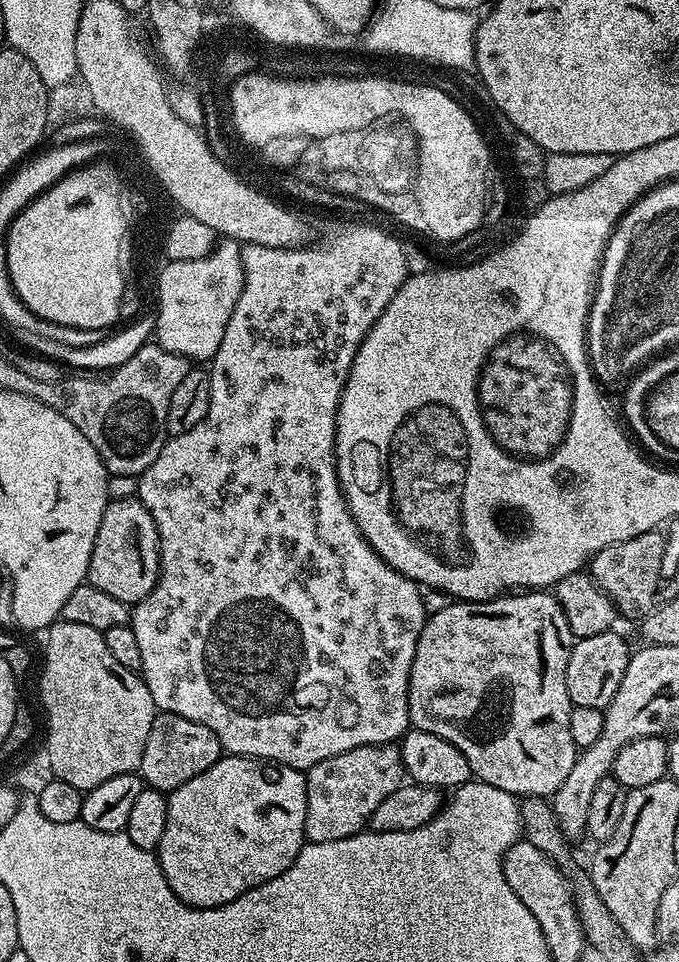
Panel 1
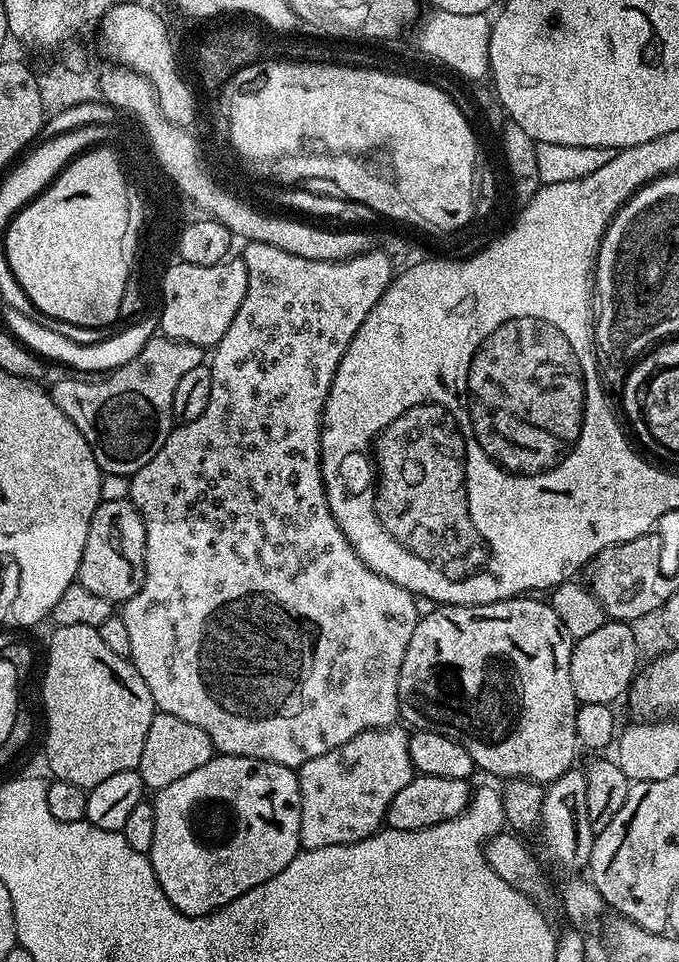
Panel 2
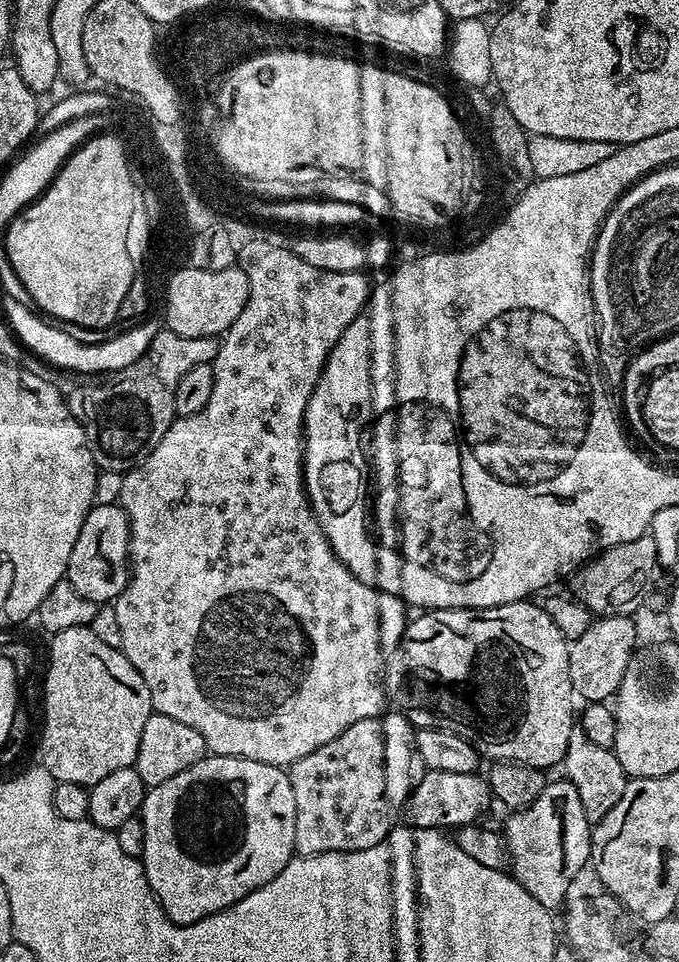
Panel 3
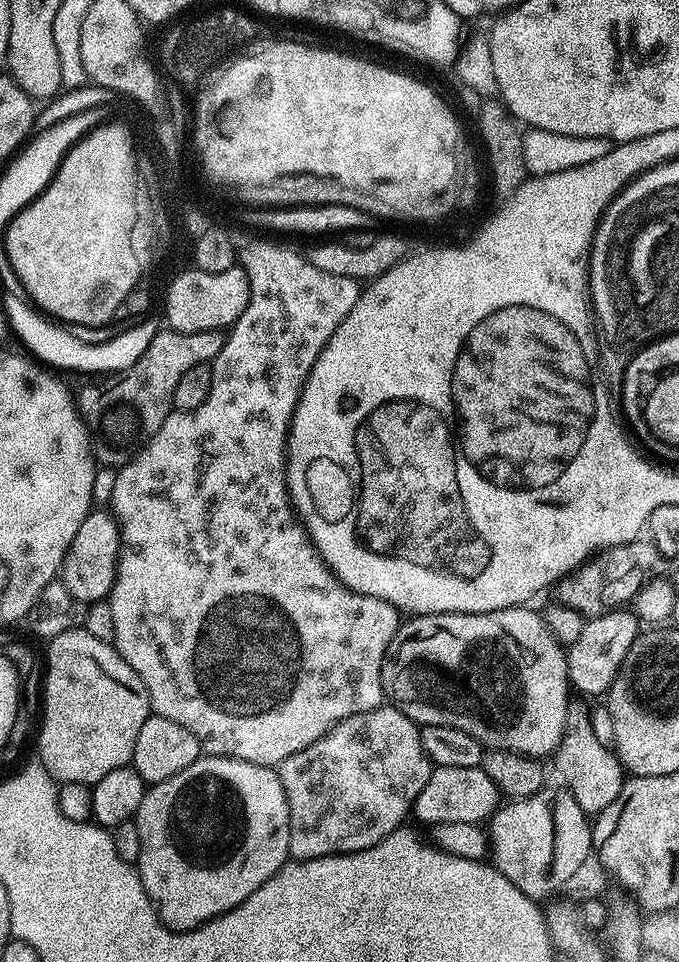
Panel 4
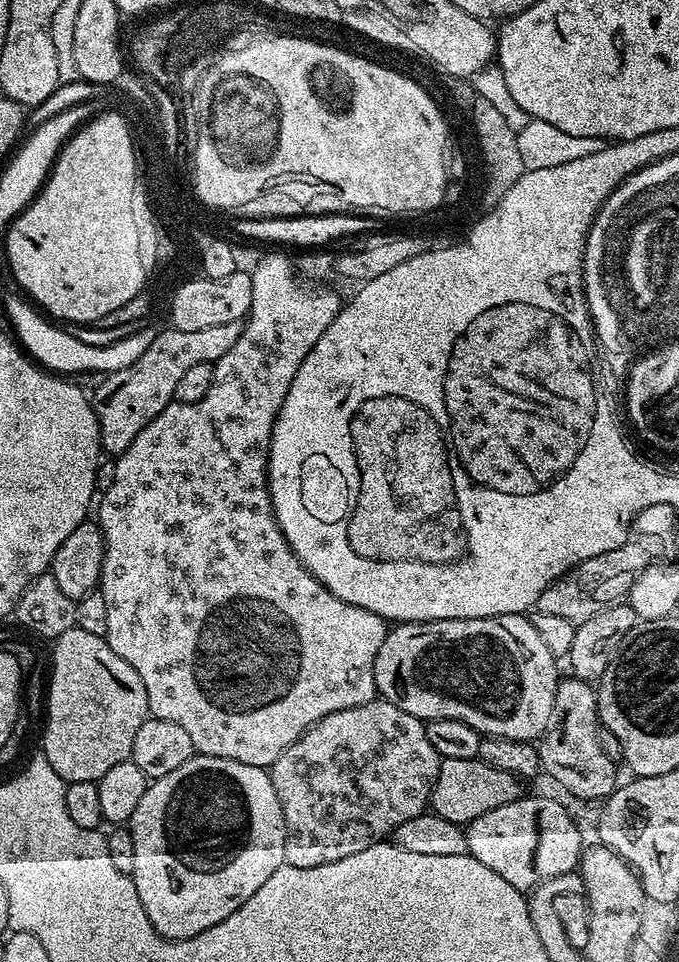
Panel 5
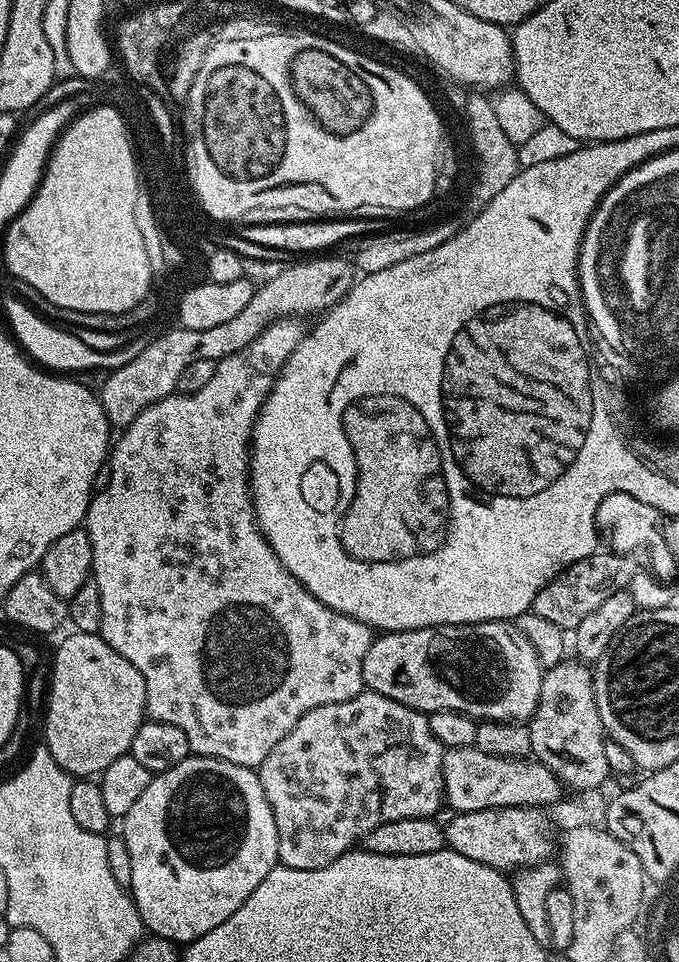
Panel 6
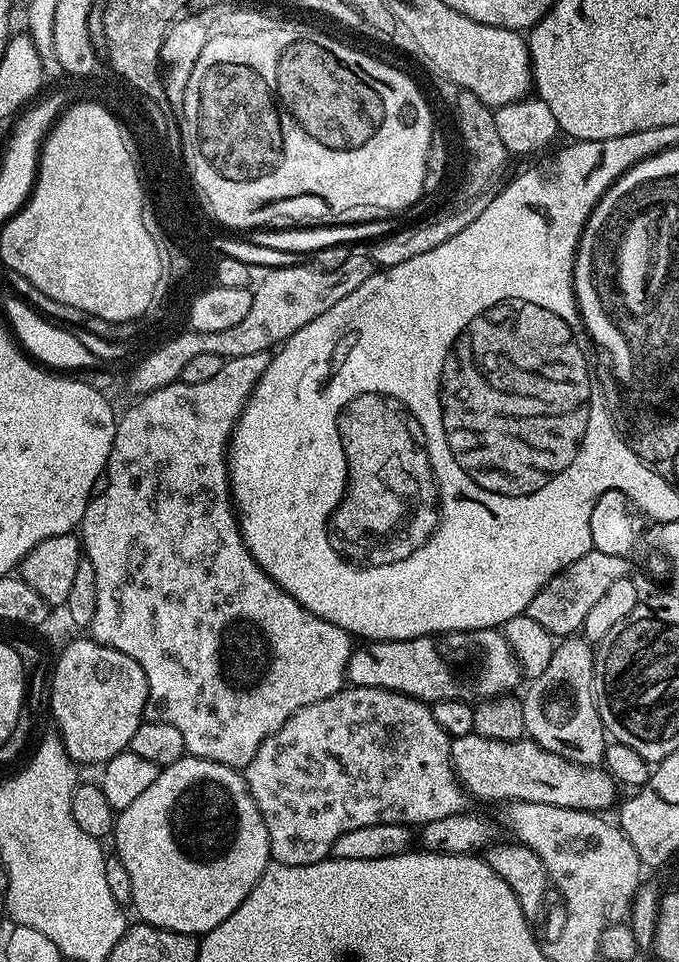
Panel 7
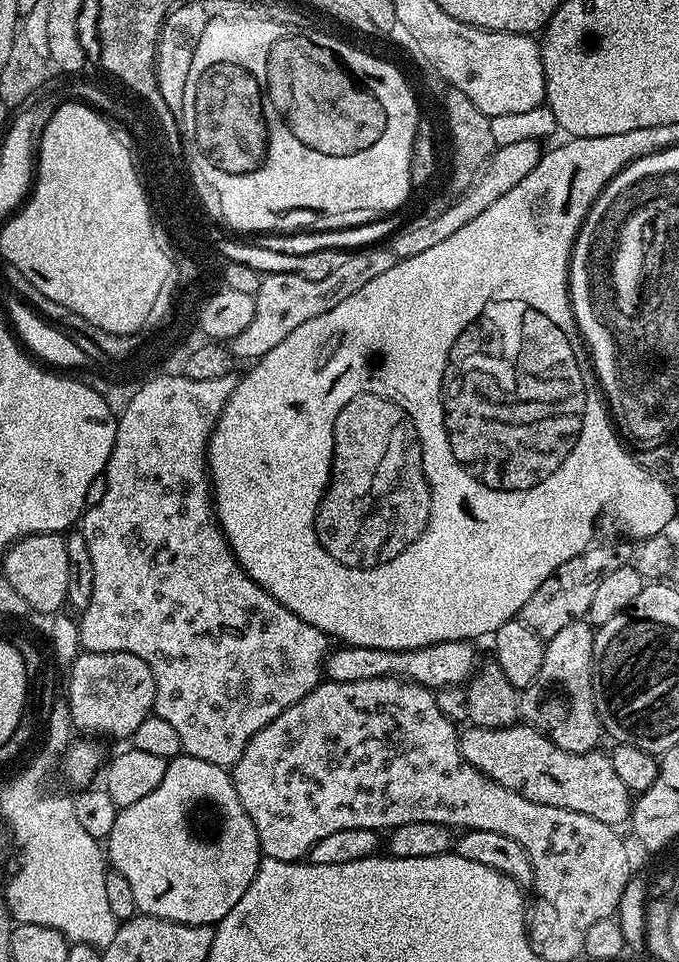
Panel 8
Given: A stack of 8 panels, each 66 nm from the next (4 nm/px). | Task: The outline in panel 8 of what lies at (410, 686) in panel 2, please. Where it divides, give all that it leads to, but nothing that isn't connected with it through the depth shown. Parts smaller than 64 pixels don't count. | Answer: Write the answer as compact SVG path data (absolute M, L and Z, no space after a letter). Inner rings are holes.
M467 640L454 642L438 642L434 646L426 646L418 650L395 652L394 650L378 650L370 646L336 646L329 651L323 675L329 680L338 682L358 682L362 678L382 678L383 676L400 676L403 680L412 680L425 688L445 688L447 684L463 685L477 671L475 643Z

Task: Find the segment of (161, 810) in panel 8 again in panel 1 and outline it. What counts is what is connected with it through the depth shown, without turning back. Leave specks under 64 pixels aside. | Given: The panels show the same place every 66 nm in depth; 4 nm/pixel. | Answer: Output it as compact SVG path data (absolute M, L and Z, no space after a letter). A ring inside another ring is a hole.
M221 755L210 770L202 770L198 778L190 778L190 782L182 782L174 791L167 793L168 809L166 810L166 830L162 830L162 842L156 849L160 859L162 874L166 874L166 882L170 882L170 890L178 894L182 902L191 908L213 908L226 902L234 902L246 890L254 886L262 886L262 882L270 882L270 878L278 878L282 870L286 870L298 858L301 848L306 843L304 827L306 826L306 775L301 769L291 768L285 764L274 764L271 760L255 760L252 756Z

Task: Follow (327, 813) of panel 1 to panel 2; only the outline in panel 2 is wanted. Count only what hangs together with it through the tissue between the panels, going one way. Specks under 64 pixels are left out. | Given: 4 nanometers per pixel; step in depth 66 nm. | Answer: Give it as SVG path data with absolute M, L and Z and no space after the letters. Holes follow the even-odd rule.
M400 726L366 730L302 765L298 770L302 798L301 849L362 842L381 831L394 794L410 783L414 775L409 733L403 730Z

